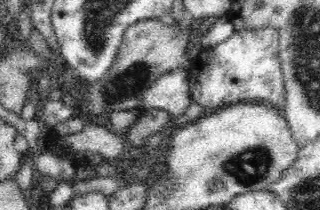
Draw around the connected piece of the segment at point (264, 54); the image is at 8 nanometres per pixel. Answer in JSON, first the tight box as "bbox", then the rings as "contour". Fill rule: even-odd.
{"bbox":[189,29,284,110],"contour":[[[275,29],[256,31],[234,30],[233,34],[213,46],[206,47],[190,66],[189,94],[191,102],[216,110],[241,100],[260,99],[266,104],[284,109],[282,59],[279,57],[279,32]]]}

